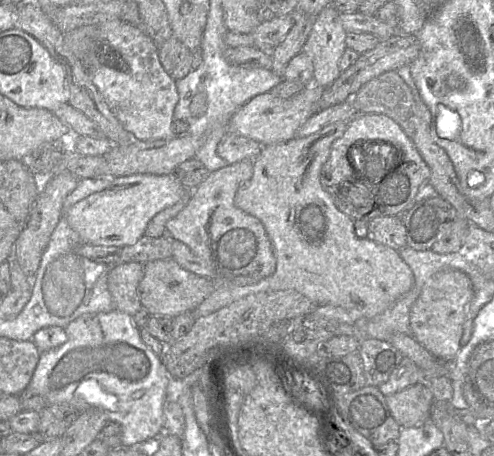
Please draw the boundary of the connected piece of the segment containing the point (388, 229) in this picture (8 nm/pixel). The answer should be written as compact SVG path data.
M399 216L354 220L354 227L358 237L371 239L398 252L407 247L405 229Z

